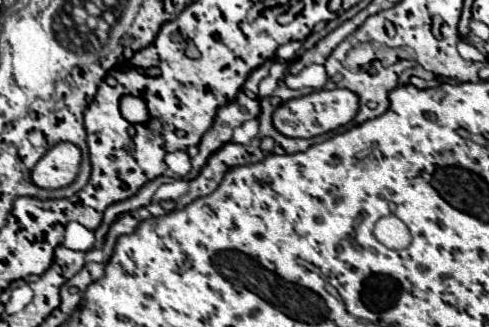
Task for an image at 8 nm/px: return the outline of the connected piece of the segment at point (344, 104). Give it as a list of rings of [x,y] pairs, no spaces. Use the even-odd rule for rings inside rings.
[[[345,88],[317,90],[317,92],[311,92],[307,96],[301,96],[301,98],[295,98],[295,100],[281,104],[273,114],[273,124],[285,136],[313,138],[313,136],[331,132],[339,126],[345,126],[347,122],[351,122],[355,118],[357,112],[359,112],[359,96],[355,92],[345,90]]]

